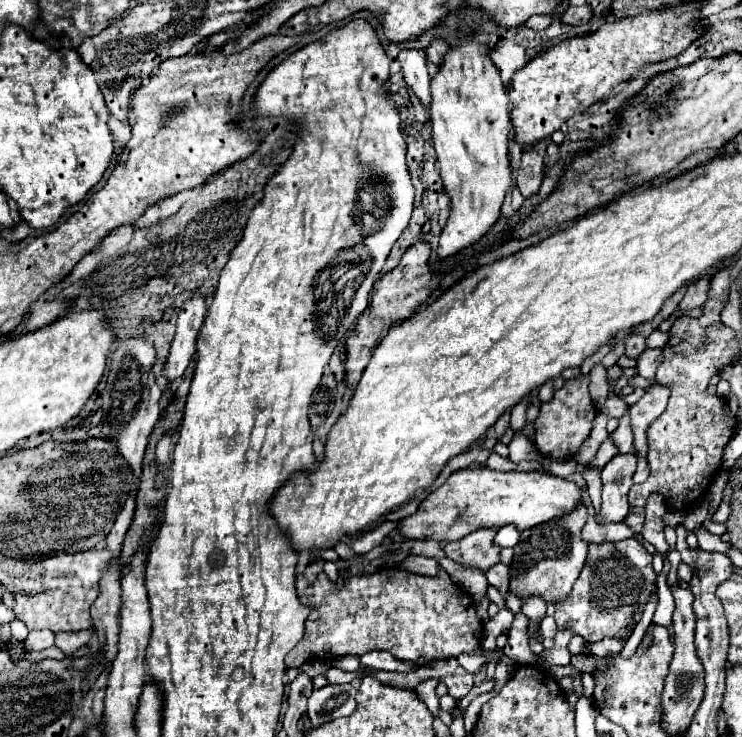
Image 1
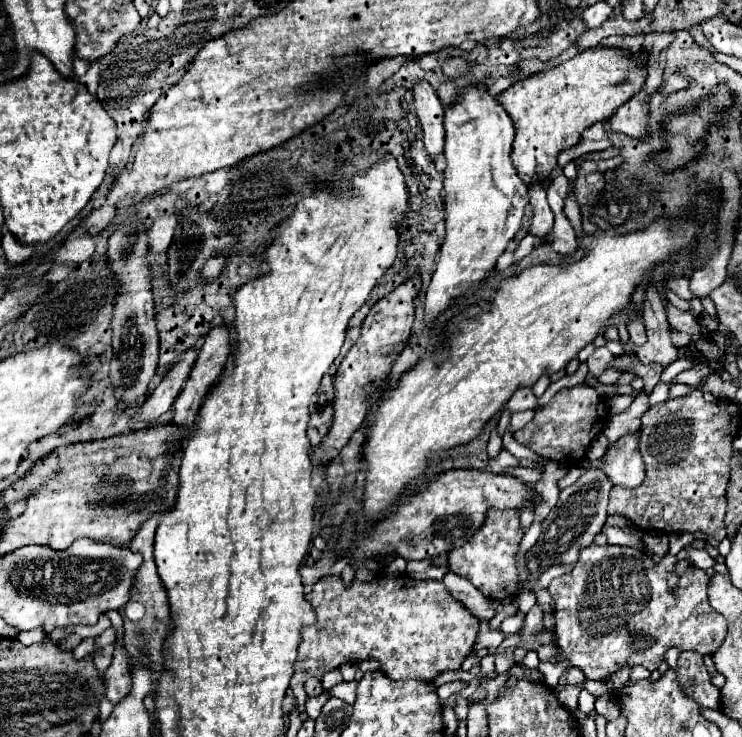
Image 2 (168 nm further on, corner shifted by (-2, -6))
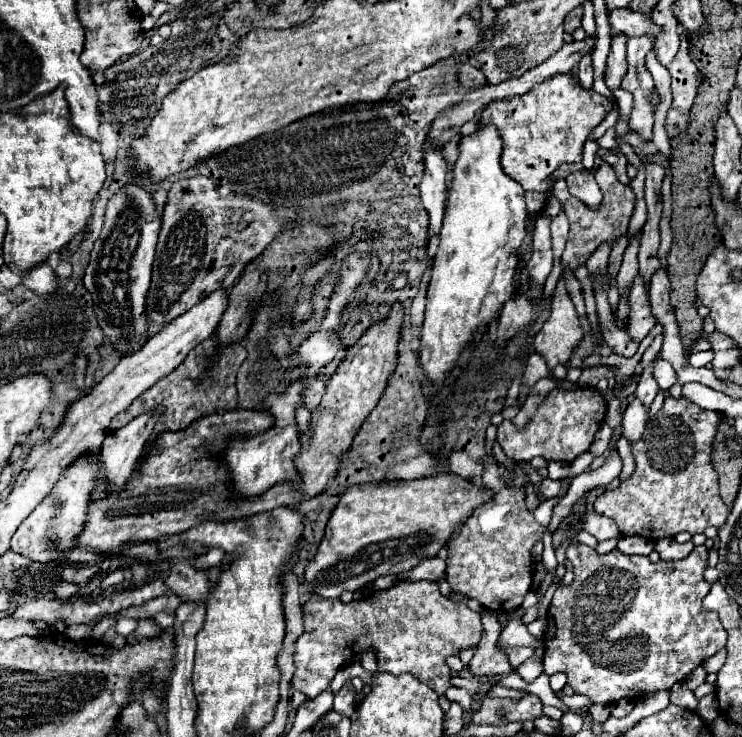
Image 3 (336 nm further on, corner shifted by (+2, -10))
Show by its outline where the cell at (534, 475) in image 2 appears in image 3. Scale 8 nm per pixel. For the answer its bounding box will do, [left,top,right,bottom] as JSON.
[538,478,560,498]

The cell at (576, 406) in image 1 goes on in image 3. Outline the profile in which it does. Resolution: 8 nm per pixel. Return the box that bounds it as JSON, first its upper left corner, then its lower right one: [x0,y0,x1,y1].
[498,388,606,462]

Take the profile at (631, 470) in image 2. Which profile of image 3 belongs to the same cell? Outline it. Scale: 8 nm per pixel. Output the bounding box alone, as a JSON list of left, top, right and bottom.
[622,400,648,444]

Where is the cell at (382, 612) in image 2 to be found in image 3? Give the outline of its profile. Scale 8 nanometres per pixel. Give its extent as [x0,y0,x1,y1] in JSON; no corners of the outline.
[290,580,482,700]

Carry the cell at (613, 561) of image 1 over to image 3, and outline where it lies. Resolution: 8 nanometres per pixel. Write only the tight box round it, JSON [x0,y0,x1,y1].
[544,544,726,704]

